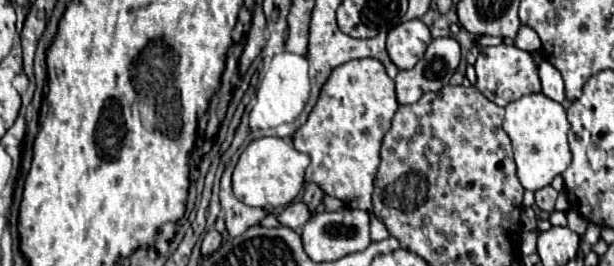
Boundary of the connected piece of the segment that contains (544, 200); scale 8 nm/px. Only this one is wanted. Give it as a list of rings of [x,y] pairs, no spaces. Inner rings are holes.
[[[551,185],[535,191],[535,205],[537,205],[541,211],[553,213],[553,211],[555,211],[555,199],[557,199],[557,191],[555,191]]]

